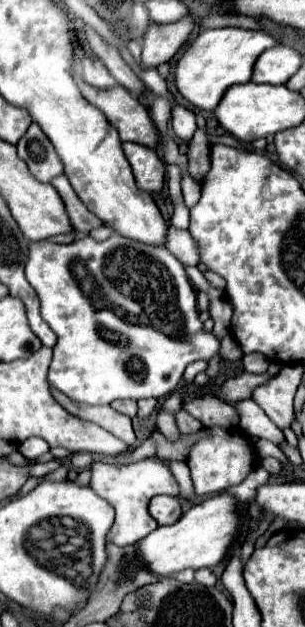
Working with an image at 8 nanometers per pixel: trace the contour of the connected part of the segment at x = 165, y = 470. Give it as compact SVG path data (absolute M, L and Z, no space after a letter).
M143 459L131 465L115 467L107 463L93 463L91 465L91 487L97 495L107 499L115 509L115 523L107 535L107 541L115 545L131 545L139 539L147 537L151 531L155 531L157 521L149 515L147 503L155 495L179 496L179 485L175 477L171 475L169 467L165 467L159 459Z

